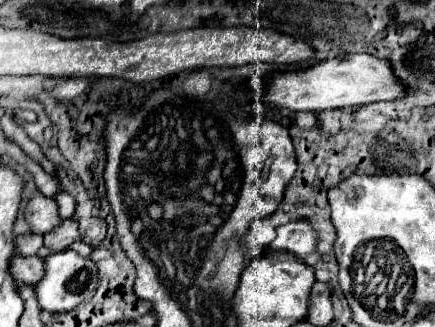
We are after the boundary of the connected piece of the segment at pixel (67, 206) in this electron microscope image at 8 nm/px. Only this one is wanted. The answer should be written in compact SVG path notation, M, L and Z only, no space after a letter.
M60 192L60 194L56 196L56 202L58 202L60 216L64 216L64 218L72 218L72 216L74 216L74 212L76 212L76 200L74 200L70 194Z

